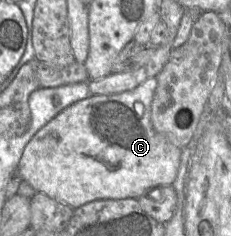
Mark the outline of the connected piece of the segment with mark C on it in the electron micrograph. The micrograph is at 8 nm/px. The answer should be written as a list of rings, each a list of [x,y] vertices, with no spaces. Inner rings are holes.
[[[152,77],[145,80],[132,90],[111,95],[91,95],[90,97],[79,100],[62,110],[47,124],[40,128],[26,144],[16,170],[22,181],[26,181],[36,193],[45,194],[50,198],[68,205],[72,209],[79,208],[80,206],[95,200],[126,198],[137,199],[149,189],[157,186],[171,185],[177,176],[182,150],[173,145],[165,136],[157,133],[152,126],[151,102],[156,87],[157,79]]]

